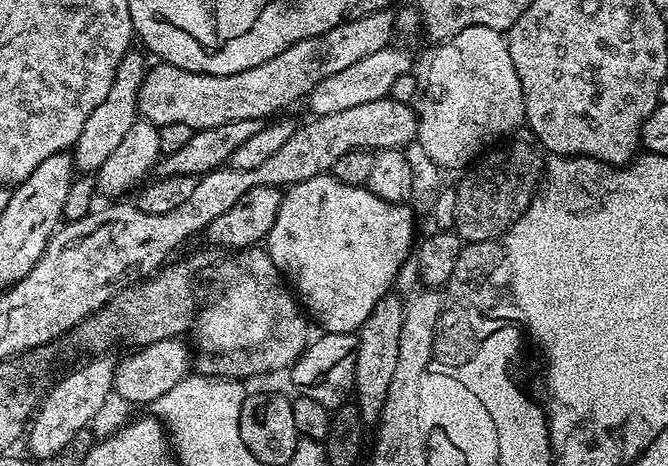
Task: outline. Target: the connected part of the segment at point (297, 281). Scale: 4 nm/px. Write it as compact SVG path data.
M330 174L306 178L306 182L291 184L290 187L283 189L282 206L278 206L278 218L274 218L274 226L270 226L270 234L266 241L266 247L270 258L274 262L274 266L280 271L285 281L294 289L299 303L307 309L311 319L315 323L317 320L321 324L321 329L324 332L333 332L334 334L346 334L350 332L356 334L363 323L366 322L366 318L369 318L370 312L374 310L374 306L378 304L379 300L389 295L390 289L396 283L396 275L399 272L399 268L406 262L407 256L414 252L414 241L417 239L416 220L412 217L412 212L407 208L408 206L404 202L383 200L378 194L374 194L367 188L367 186L347 184Z

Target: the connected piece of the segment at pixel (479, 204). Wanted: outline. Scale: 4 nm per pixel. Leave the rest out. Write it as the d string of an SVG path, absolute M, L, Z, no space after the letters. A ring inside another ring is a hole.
M524 140L508 143L493 147L483 159L473 163L463 173L465 176L461 178L460 185L455 185L457 220L454 231L461 241L473 244L500 240L508 227L522 218L536 196L536 190L542 183L541 153Z

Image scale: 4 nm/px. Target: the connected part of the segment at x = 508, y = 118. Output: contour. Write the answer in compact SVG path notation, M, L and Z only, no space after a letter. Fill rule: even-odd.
M472 26L460 31L454 38L431 45L430 49L424 51L420 58L417 57L414 66L414 75L419 82L417 92L417 145L420 144L423 152L436 164L442 168L465 169L471 165L486 149L495 145L498 141L505 139L510 132L514 131L519 125L525 123L525 98L522 94L521 82L518 81L517 71L514 69L514 62L511 61L510 50L507 37L492 27Z

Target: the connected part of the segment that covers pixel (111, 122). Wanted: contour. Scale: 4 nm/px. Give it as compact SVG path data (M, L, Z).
M129 50L118 62L118 74L114 74L114 86L106 93L103 100L95 110L86 118L82 126L82 134L78 134L78 142L74 149L74 168L80 174L94 174L110 158L110 153L126 138L130 126L134 126L138 119L138 90L142 90L144 76L148 73L149 65L144 64L143 51Z

